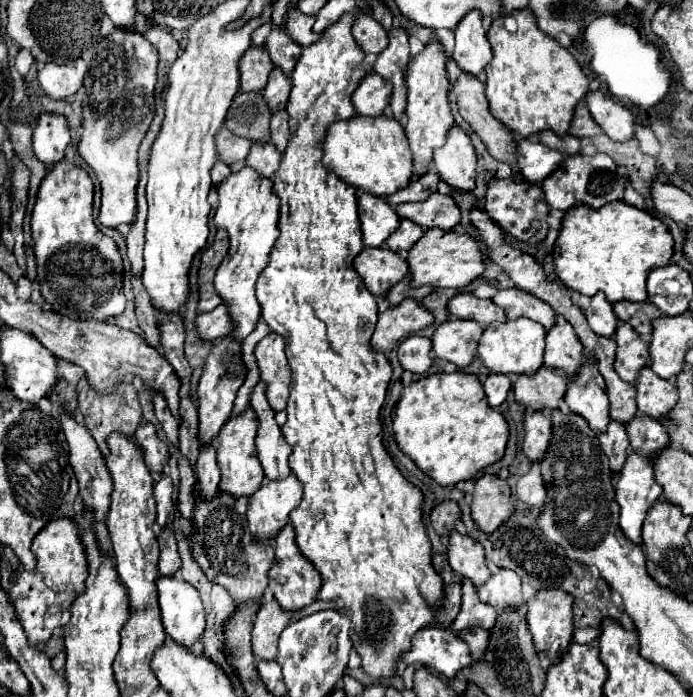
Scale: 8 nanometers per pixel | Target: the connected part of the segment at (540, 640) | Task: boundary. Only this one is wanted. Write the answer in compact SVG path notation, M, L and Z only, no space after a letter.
M544 589L526 607L536 651L558 661L572 643L572 595L562 589Z

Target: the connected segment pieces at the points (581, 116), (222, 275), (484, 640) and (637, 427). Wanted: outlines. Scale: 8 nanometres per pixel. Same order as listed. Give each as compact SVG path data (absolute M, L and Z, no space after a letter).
M582 99L578 105L576 105L576 113L574 113L574 119L572 119L572 125L570 125L570 135L576 135L576 137L594 137L600 133L600 125L592 119L588 107L586 107L586 101Z
M242 167L236 173L230 173L220 189L220 203L216 207L214 223L224 227L230 235L230 251L224 257L222 265L216 271L214 287L230 307L230 315L236 321L234 337L244 341L256 327L260 317L260 303L256 301L256 279L260 271L268 265L268 255L272 245L278 239L278 209L280 199L272 191L272 181L262 177L252 167Z
M472 629L472 633L460 633L460 635L464 637L464 641L468 641L472 657L476 657L476 661L484 659L490 641L490 632L485 629Z
M638 415L630 423L626 423L624 427L626 427L628 439L630 439L630 447L634 447L634 451L638 451L638 453L654 455L660 449L664 449L670 441L662 423L652 421L652 417Z

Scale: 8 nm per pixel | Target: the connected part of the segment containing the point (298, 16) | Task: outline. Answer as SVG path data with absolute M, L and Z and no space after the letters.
M292 5L290 11L288 11L286 31L288 31L288 35L290 35L298 45L302 45L302 47L308 47L310 43L314 43L314 41L320 39L320 35L316 35L316 33L312 31L312 17L300 13L300 9L294 7L294 5Z

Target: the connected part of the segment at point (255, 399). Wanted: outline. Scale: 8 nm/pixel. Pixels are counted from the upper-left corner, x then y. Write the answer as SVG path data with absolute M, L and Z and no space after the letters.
M258 381L258 385L252 389L250 403L256 409L256 415L260 419L260 427L258 427L258 435L256 435L256 449L258 449L258 457L260 457L264 475L270 481L284 479L292 473L290 465L288 465L288 457L290 457L292 449L286 443L286 439L282 437L280 427L274 419L274 411L268 405L264 381Z

